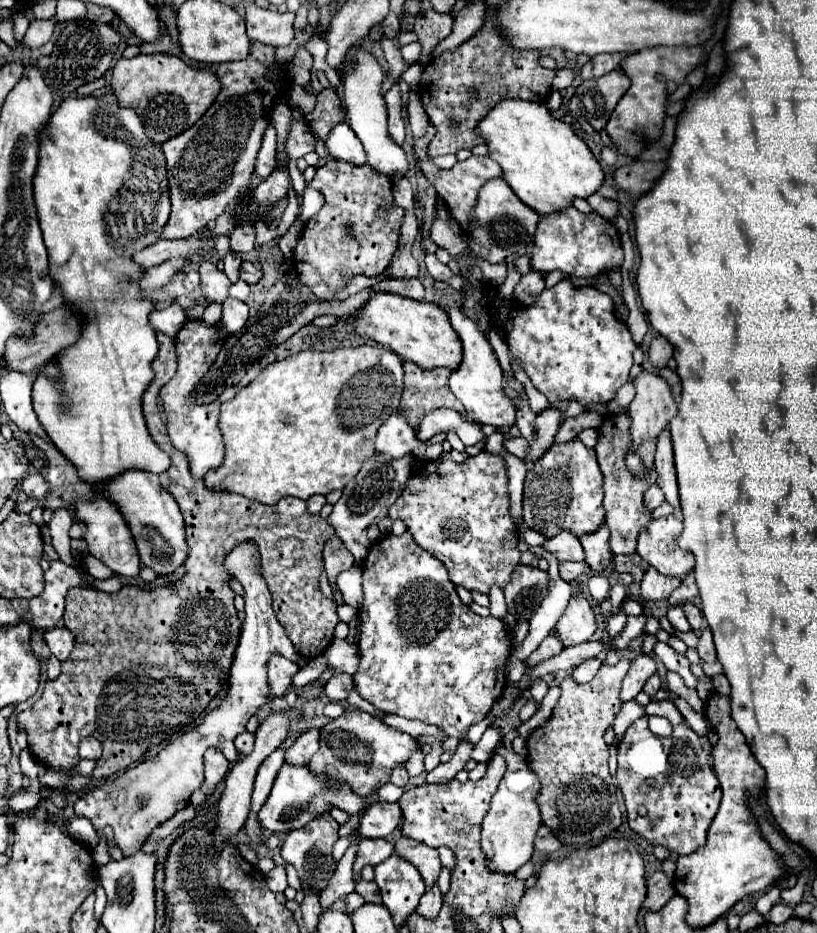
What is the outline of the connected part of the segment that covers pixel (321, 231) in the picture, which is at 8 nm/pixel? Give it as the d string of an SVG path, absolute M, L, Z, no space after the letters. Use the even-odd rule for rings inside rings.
M328 159L328 163L324 167L318 167L316 177L312 179L310 185L324 195L326 203L306 223L302 237L294 249L294 265L296 265L296 273L302 279L302 283L308 285L316 297L330 301L330 299L334 299L334 293L338 289L346 287L346 283L354 275L376 277L388 269L394 249L398 249L398 235L400 235L400 227L402 227L406 211L402 207L394 205L392 181L386 175L378 175L374 169L370 169L370 165L356 167L346 161ZM378 209L384 209L386 217L378 217Z

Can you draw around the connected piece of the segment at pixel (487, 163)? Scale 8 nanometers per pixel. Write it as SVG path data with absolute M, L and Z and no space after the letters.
M432 123L429 124L426 135L420 137L420 139L414 139L412 143L412 153L414 153L414 159L416 159L416 165L420 167L420 171L434 183L434 189L436 193L446 201L446 207L450 209L452 217L462 225L462 229L466 229L466 221L468 221L468 213L470 209L474 209L474 201L476 201L476 195L478 195L478 189L494 179L494 177L500 177L502 175L502 169L496 161L492 161L490 157L480 157L480 155L472 155L470 159L466 161L460 161L456 163L452 169L440 169L436 167L430 157L428 157L428 143L430 139L436 134L436 128Z

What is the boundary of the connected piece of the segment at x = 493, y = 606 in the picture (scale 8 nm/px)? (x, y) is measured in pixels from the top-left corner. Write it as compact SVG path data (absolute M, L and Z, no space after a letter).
M500 587L490 589L488 597L490 597L490 613L492 613L494 617L498 617L498 619L504 619L504 615L506 615L506 603L504 603L504 593L502 593L502 589L500 589Z

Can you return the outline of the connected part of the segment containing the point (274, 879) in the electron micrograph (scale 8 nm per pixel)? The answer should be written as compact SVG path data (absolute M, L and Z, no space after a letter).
M274 867L268 875L266 875L266 883L274 893L282 893L288 883L286 883L286 869L284 867Z

